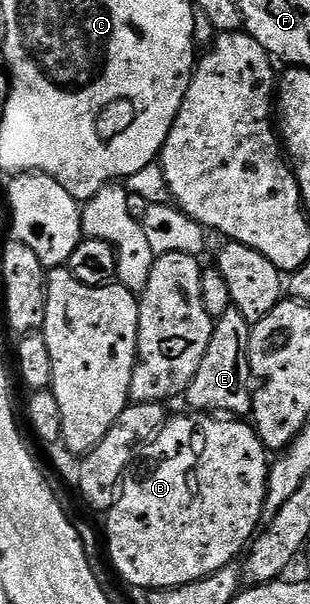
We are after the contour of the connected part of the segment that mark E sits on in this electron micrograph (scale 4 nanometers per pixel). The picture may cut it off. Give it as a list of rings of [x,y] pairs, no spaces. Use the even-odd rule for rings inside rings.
[[[228,310],[213,323],[211,343],[207,346],[203,361],[195,379],[185,391],[183,398],[195,412],[228,414],[237,418],[248,417],[253,408],[253,384],[250,372],[250,336],[251,323],[238,312]]]

